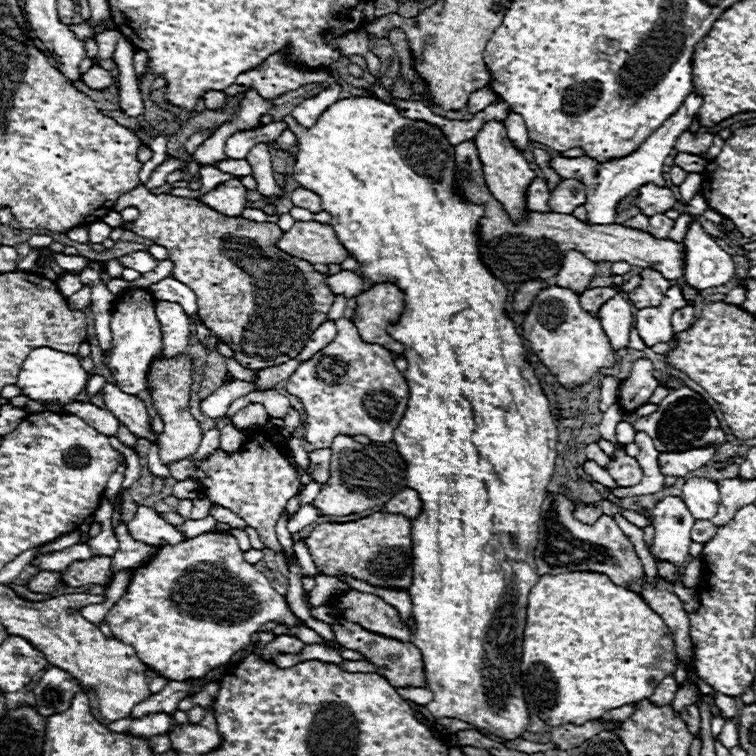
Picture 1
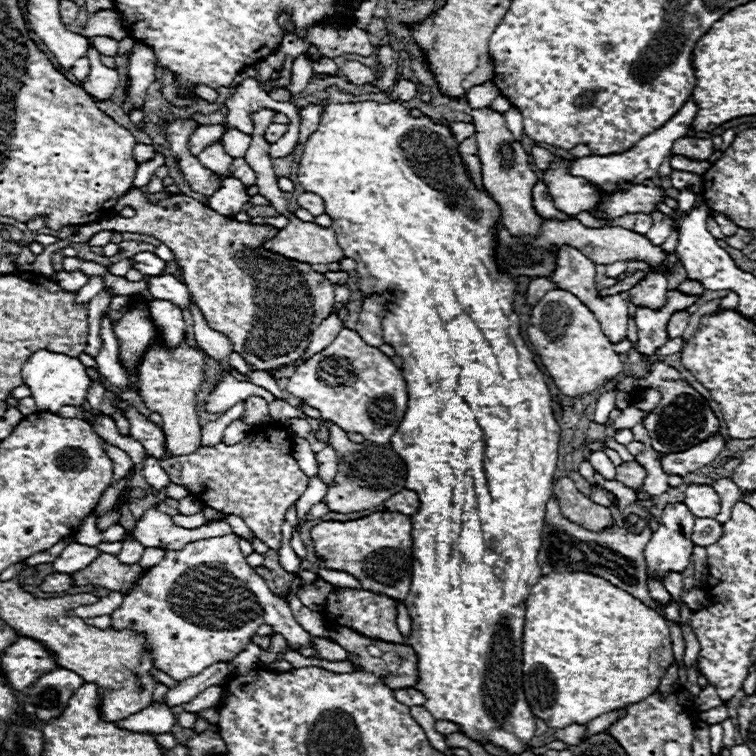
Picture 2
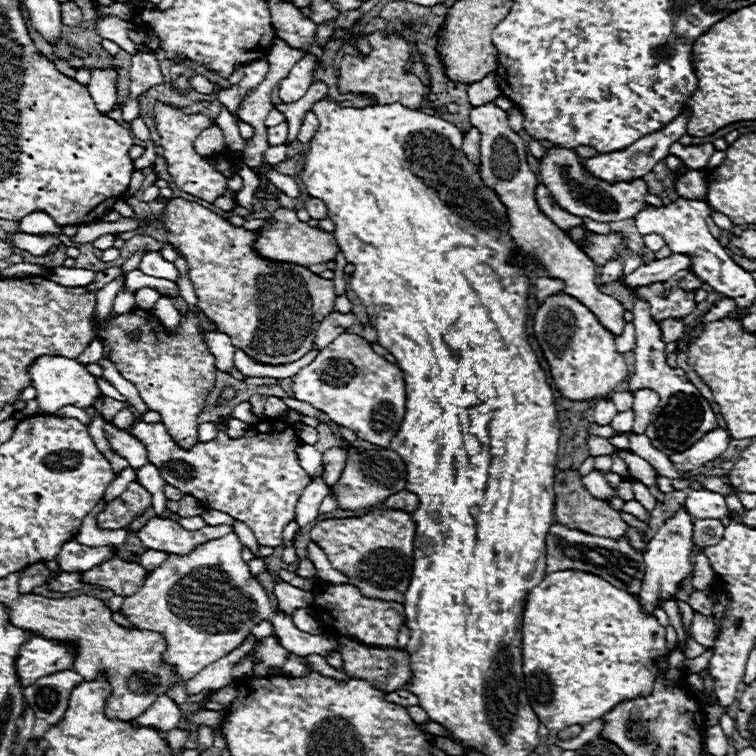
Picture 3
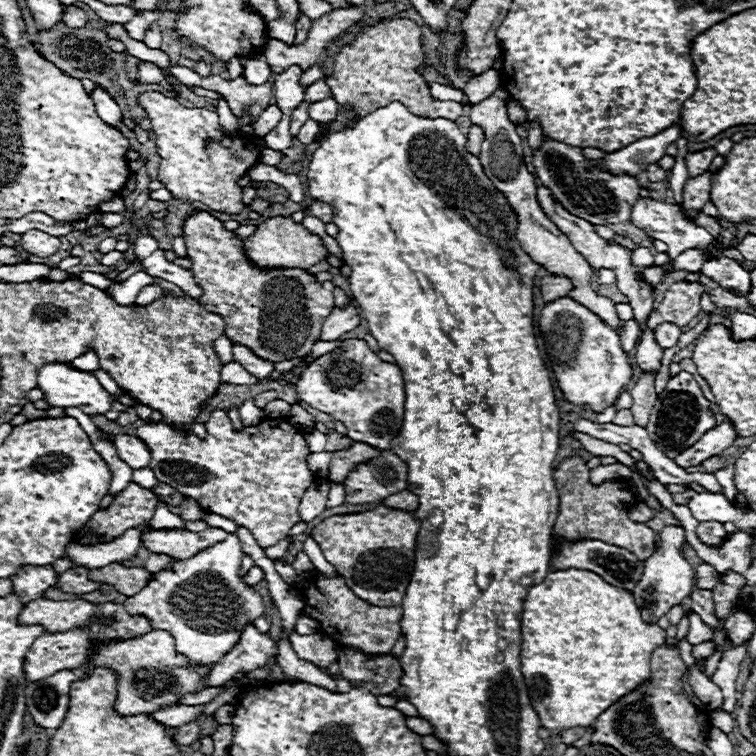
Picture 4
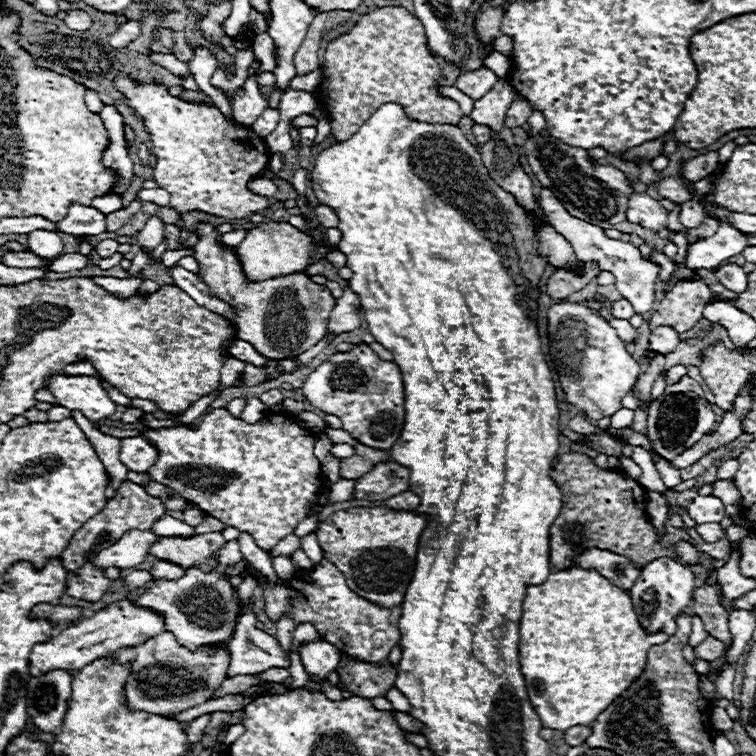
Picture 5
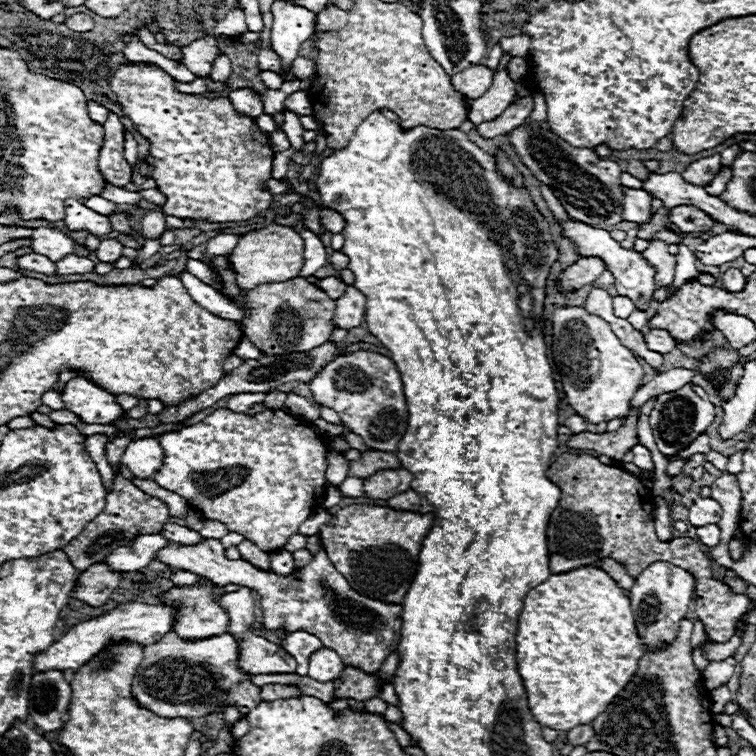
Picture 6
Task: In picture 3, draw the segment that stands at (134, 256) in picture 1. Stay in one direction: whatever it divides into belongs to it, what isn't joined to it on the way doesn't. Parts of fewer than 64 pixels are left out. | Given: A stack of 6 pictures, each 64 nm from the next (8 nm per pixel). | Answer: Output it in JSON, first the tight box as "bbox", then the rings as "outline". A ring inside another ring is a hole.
{"bbox":[140,250,178,282],"outline":[[[156,250],[156,252],[148,252],[142,262],[140,262],[140,270],[148,276],[156,276],[156,278],[166,278],[166,280],[172,280],[172,282],[178,282],[178,270],[172,262],[164,260],[162,258],[162,252]]]}

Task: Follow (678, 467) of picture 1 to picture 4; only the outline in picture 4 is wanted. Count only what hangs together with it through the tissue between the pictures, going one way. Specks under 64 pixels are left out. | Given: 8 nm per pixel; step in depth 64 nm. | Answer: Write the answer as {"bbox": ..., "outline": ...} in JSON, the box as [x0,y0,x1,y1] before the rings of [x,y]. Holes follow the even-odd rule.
{"bbox":[674,418,738,468],"outline":[[[726,418],[722,424],[718,424],[712,432],[706,432],[692,448],[684,450],[680,456],[674,458],[674,462],[680,468],[690,468],[690,466],[698,466],[702,460],[720,454],[722,450],[726,450],[734,440],[738,438],[732,422]]]}

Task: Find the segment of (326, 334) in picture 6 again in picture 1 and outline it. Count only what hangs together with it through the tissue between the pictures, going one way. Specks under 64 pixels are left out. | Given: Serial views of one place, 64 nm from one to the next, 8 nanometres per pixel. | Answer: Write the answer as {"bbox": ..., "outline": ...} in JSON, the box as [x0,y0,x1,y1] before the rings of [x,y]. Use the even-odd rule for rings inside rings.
{"bbox":[116,184,334,370],"outline":[[[142,184],[116,200],[116,212],[120,212],[120,206],[134,206],[140,212],[134,222],[124,222],[122,228],[150,238],[168,250],[168,256],[174,262],[172,276],[196,294],[202,322],[234,350],[236,360],[244,368],[262,370],[296,358],[310,334],[326,320],[326,314],[334,302],[334,294],[326,282],[326,276],[316,272],[312,264],[288,256],[276,248],[276,240],[282,236],[282,230],[276,224],[252,222],[240,216],[230,218],[218,214],[196,198],[178,198],[170,194],[154,196]]]}

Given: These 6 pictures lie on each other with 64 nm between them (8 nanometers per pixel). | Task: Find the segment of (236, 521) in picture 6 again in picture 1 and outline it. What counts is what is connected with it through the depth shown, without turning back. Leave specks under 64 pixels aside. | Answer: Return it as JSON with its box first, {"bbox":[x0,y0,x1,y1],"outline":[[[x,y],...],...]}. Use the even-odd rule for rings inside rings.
{"bbox":[102,384,300,552],"outline":[[[106,384],[102,390],[106,408],[128,426],[128,430],[138,438],[148,438],[150,442],[158,442],[158,434],[152,432],[150,416],[146,412],[146,404],[136,396],[124,394],[118,386]],[[262,430],[254,432],[250,436],[250,446],[244,444],[234,454],[228,454],[222,448],[218,448],[206,460],[184,458],[178,462],[170,462],[168,470],[170,470],[170,476],[176,478],[178,482],[192,478],[212,504],[222,506],[238,514],[240,518],[244,518],[248,526],[258,530],[258,536],[266,544],[266,548],[274,552],[282,550],[276,536],[276,524],[288,500],[298,494],[300,478],[296,468],[290,464],[286,456],[286,448],[270,440],[266,432]]]}

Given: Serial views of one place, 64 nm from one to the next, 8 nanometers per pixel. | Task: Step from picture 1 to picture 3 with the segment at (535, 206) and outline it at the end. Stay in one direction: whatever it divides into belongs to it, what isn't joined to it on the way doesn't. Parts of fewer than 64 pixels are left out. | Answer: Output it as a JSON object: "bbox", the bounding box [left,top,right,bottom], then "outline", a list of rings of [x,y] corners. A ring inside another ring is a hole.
{"bbox":[536,184,586,232],"outline":[[[538,184],[538,188],[536,188],[536,202],[540,204],[540,210],[542,210],[542,212],[544,212],[544,214],[546,214],[558,228],[562,228],[562,230],[568,232],[568,230],[580,226],[580,228],[586,230],[582,218],[572,216],[572,214],[568,214],[566,210],[562,210],[562,208],[552,200],[548,188],[542,186],[542,184]]]}

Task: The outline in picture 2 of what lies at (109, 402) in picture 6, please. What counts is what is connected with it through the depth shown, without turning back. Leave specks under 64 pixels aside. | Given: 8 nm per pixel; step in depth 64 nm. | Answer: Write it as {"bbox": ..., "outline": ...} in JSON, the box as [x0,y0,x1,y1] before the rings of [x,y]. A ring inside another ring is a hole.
{"bbox":[22,352,92,414],"outline":[[[36,352],[22,368],[24,384],[32,390],[32,398],[36,400],[38,410],[56,414],[62,406],[82,406],[86,402],[86,394],[92,386],[92,380],[78,358],[70,358],[54,352]]]}

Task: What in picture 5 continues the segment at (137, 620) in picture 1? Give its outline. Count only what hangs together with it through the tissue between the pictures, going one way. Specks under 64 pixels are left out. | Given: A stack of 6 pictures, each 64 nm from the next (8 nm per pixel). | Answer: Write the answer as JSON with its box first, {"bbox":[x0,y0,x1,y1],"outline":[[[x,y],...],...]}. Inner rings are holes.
{"bbox":[136,540,340,678],"outline":[[[230,540],[220,548],[220,566],[216,572],[206,574],[196,568],[188,568],[186,576],[180,580],[158,580],[146,594],[142,594],[136,604],[146,608],[156,608],[156,612],[164,612],[166,616],[166,630],[170,630],[180,644],[186,648],[200,648],[204,644],[214,642],[228,642],[232,636],[232,628],[236,626],[238,616],[238,602],[234,600],[234,588],[230,586],[228,578],[220,578],[222,570],[228,564],[236,564],[244,560],[238,540]],[[318,640],[318,642],[310,642],[302,648],[302,662],[306,666],[306,672],[310,676],[316,676],[316,678],[328,678],[330,672],[338,670],[338,664],[340,664],[340,652],[324,642],[324,640]]]}

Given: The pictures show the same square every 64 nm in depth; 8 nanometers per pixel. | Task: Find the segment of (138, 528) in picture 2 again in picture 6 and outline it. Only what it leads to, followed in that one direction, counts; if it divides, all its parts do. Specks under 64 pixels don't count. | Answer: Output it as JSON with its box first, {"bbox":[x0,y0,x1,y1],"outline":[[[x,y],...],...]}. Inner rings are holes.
{"bbox":[158,538,402,674],"outline":[[[212,538],[206,540],[200,546],[170,544],[168,548],[158,552],[158,560],[168,564],[170,568],[186,570],[186,572],[194,572],[194,574],[200,574],[204,578],[210,578],[212,582],[216,582],[216,586],[222,586],[222,588],[228,586],[228,584],[236,584],[236,586],[244,586],[244,588],[250,588],[250,590],[258,592],[260,606],[262,606],[262,612],[264,612],[264,622],[262,624],[264,624],[264,628],[268,632],[276,634],[280,628],[284,628],[288,634],[292,634],[296,630],[306,630],[306,632],[314,634],[318,640],[322,640],[324,646],[336,650],[346,666],[360,668],[360,670],[364,670],[368,674],[376,674],[378,668],[382,666],[382,662],[396,650],[396,646],[400,642],[402,604],[386,604],[386,602],[362,596],[356,590],[352,590],[348,580],[330,562],[324,548],[318,550],[318,554],[314,556],[314,560],[308,566],[296,568],[296,572],[292,572],[290,576],[280,576],[280,574],[274,574],[274,572],[260,570],[260,568],[256,568],[254,564],[250,564],[246,560],[226,560],[220,540],[212,540]]]}

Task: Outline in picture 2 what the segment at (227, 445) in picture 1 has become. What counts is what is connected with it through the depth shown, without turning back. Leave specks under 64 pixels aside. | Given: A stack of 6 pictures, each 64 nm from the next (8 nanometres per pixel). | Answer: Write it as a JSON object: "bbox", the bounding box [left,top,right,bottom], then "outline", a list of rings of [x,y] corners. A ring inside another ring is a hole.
{"bbox":[224,420,248,444],"outline":[[[234,420],[226,430],[224,430],[224,442],[226,444],[238,444],[246,434],[248,434],[248,426],[242,420]]]}

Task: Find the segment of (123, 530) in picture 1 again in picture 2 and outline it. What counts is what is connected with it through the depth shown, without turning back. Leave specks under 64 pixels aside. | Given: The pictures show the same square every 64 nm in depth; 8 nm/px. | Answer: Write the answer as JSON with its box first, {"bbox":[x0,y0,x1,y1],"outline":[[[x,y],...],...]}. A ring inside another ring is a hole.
{"bbox":[118,542,144,564],"outline":[[[122,542],[122,552],[118,554],[118,560],[122,560],[122,564],[138,564],[142,552],[144,546],[140,542]]]}

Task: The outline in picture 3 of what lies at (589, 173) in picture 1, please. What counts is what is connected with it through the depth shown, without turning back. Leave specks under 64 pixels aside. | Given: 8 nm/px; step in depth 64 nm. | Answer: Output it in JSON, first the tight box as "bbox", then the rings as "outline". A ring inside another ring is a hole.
{"bbox":[584,112,688,182],"outline":[[[682,112],[680,116],[676,116],[676,120],[672,120],[672,124],[664,126],[660,132],[642,136],[640,140],[636,140],[632,146],[618,150],[618,152],[608,152],[608,154],[600,154],[596,158],[588,158],[584,160],[584,168],[588,172],[592,172],[594,176],[600,176],[602,180],[608,182],[618,182],[618,180],[634,180],[634,178],[642,178],[644,174],[652,172],[652,168],[664,160],[668,156],[668,148],[680,140],[680,136],[686,134],[686,122],[688,122],[688,112]]]}

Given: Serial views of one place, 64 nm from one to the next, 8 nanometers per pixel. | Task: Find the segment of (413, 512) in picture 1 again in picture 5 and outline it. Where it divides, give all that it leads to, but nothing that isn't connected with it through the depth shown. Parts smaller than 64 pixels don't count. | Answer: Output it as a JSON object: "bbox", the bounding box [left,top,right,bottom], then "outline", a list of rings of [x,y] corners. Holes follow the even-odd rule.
{"bbox":[384,490,420,510],"outline":[[[406,490],[406,492],[398,494],[398,496],[388,498],[384,504],[390,506],[392,510],[416,510],[420,506],[420,498],[414,492]]]}

